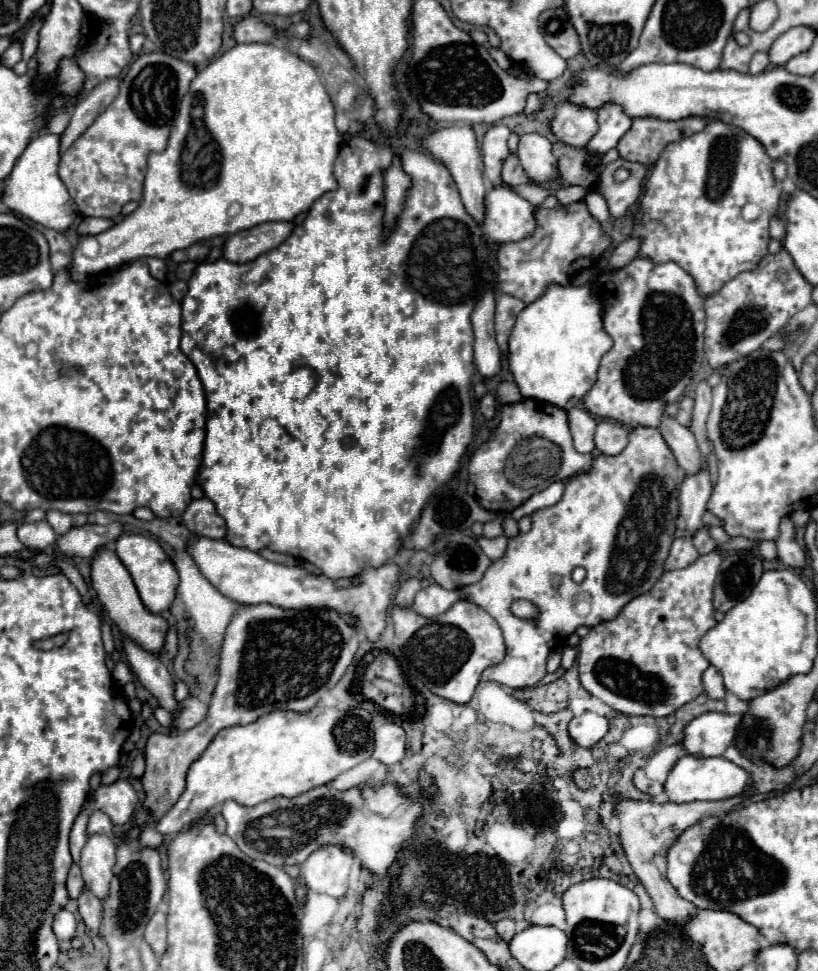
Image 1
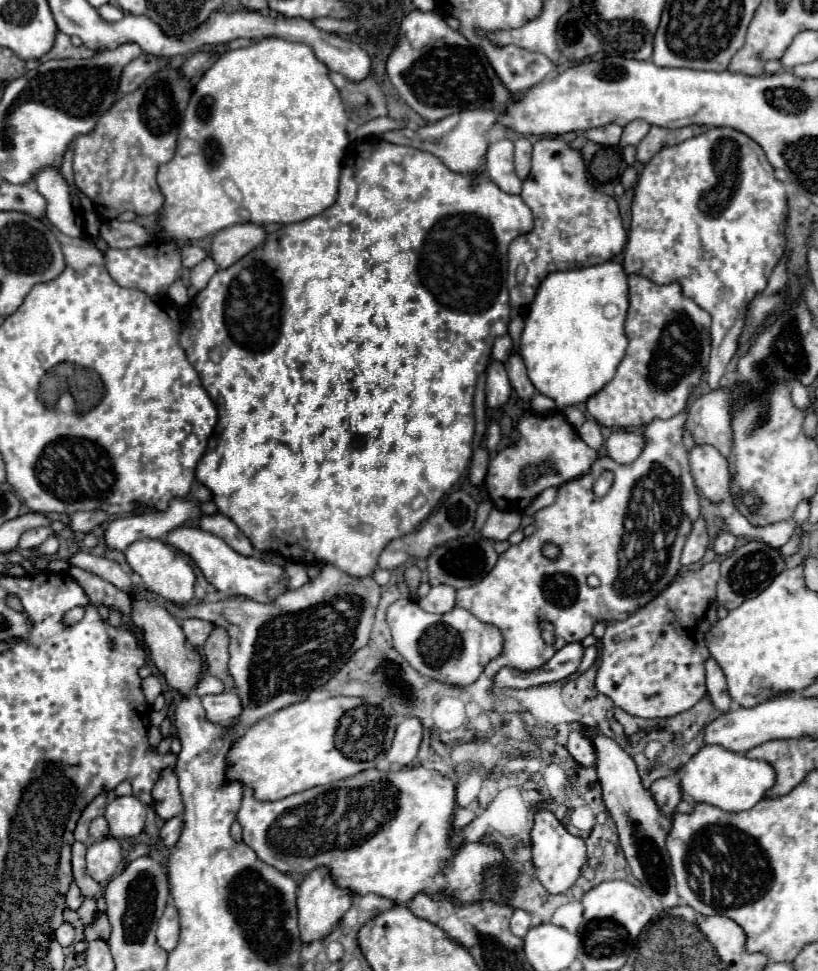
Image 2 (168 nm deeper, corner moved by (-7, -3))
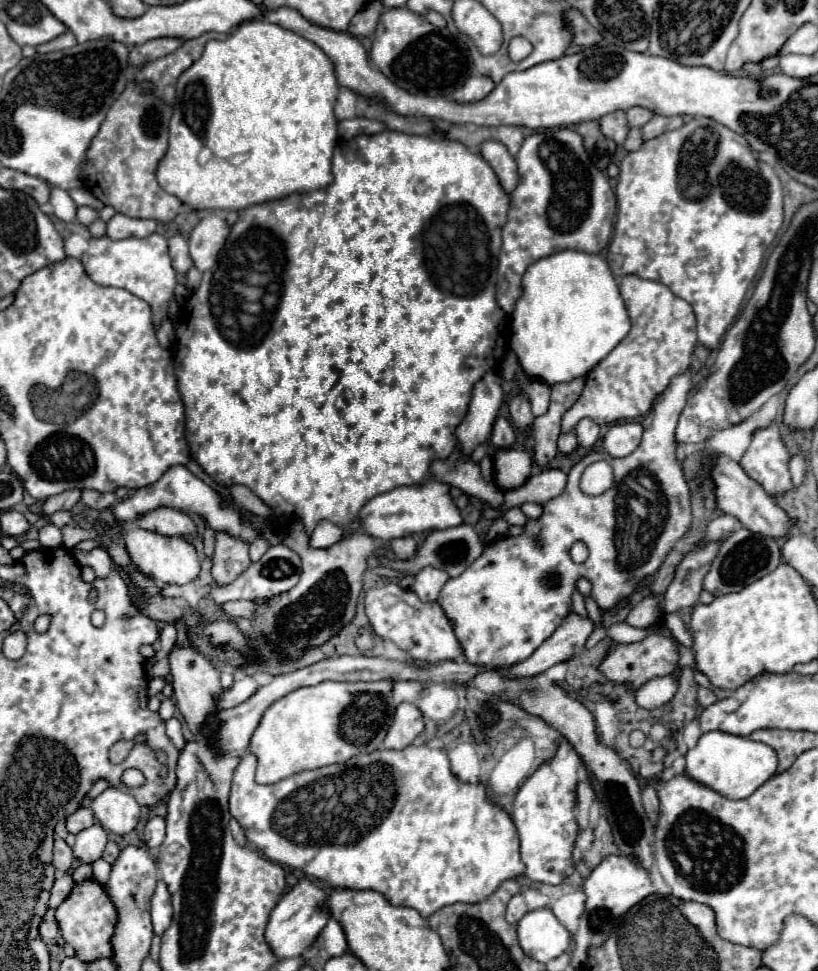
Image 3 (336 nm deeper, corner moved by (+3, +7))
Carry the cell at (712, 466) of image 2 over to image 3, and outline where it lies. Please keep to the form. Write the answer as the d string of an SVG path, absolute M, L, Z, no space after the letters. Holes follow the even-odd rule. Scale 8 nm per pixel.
M717 456L715 460L715 470L713 470L713 482L717 484L715 488L715 496L717 496L717 506L725 512L735 516L745 528L749 528L751 532L757 532L761 536L771 536L771 538L783 538L789 536L795 520L761 488L761 484L757 484L753 478L749 478L745 474L745 470L741 468L739 462L731 460L729 456Z

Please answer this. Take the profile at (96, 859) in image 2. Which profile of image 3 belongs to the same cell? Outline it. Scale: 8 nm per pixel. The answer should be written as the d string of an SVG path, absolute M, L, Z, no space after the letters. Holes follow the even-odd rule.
M93 824L85 830L81 830L75 836L75 846L73 846L73 856L83 862L83 864L93 864L95 860L101 858L105 844L107 844L109 836L103 830L101 824Z

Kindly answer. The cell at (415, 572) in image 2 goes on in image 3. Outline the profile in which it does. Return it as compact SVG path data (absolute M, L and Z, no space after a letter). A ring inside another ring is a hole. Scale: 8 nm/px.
M405 536L401 540L393 540L391 542L391 550L395 552L395 556L399 560L407 560L407 558L413 558L415 556L415 550L417 550L417 542L411 538L411 536Z

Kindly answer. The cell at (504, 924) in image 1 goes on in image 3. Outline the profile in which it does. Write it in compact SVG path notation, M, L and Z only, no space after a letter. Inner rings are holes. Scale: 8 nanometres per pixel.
M515 894L515 896L509 900L509 904L507 904L507 920L509 920L509 924L517 924L517 922L521 920L521 916L527 914L527 910L529 910L529 908L527 908L523 896L521 896L521 894Z

